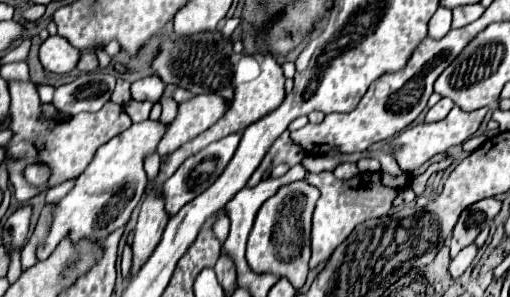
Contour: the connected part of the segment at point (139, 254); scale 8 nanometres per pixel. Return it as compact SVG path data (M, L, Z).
M161 188L149 192L145 202L141 204L139 222L137 222L135 236L133 236L131 276L137 274L137 268L141 268L141 264L145 264L145 260L153 254L153 248L157 248L157 240L161 240L161 232L165 230L167 220L169 220L169 214L165 212Z

